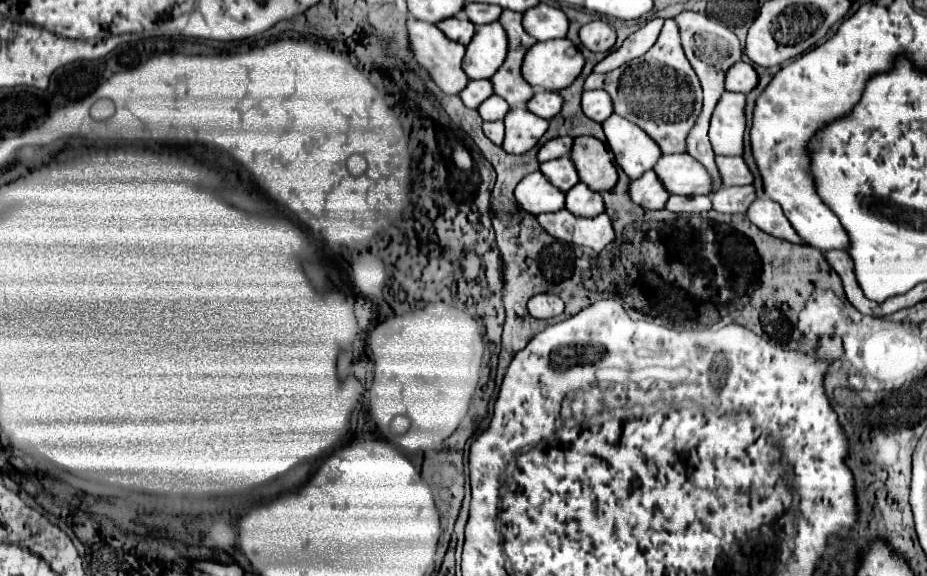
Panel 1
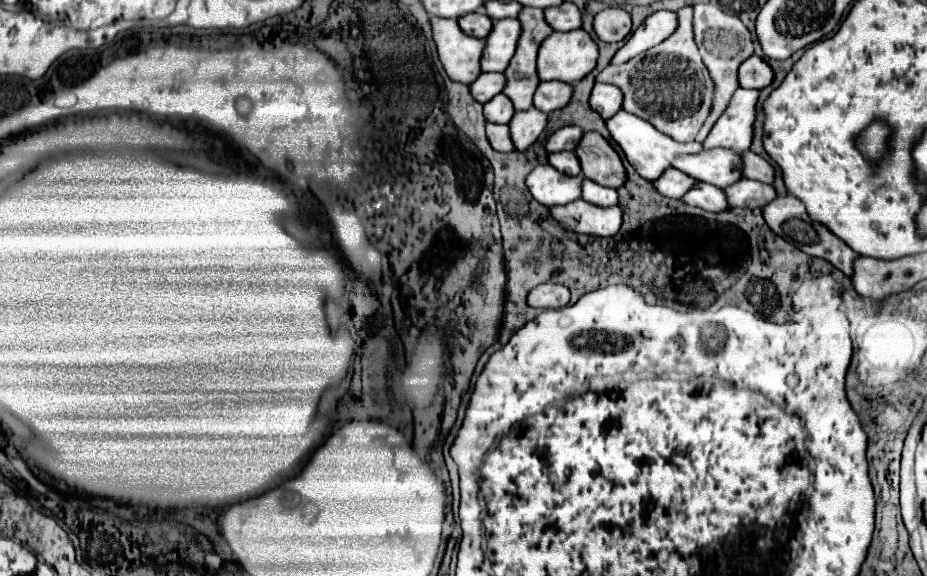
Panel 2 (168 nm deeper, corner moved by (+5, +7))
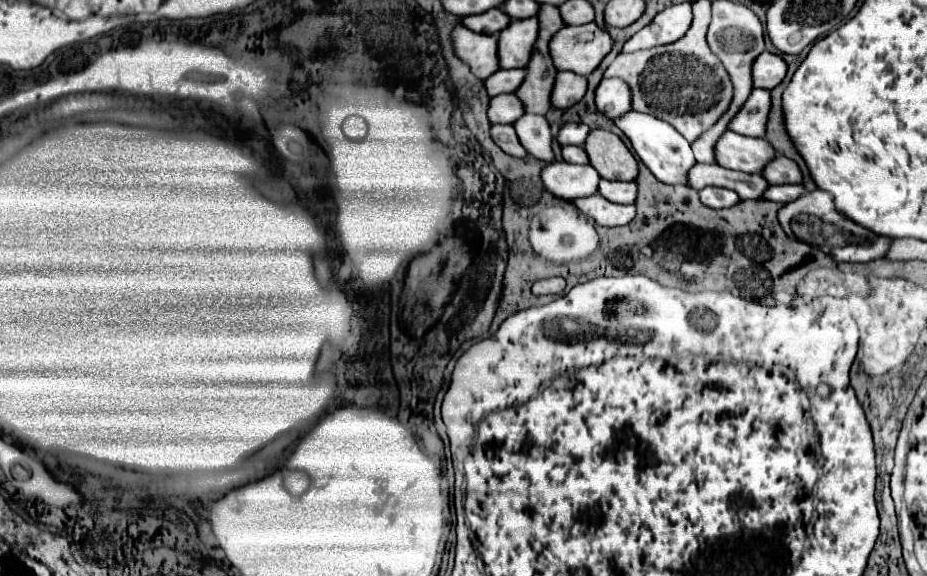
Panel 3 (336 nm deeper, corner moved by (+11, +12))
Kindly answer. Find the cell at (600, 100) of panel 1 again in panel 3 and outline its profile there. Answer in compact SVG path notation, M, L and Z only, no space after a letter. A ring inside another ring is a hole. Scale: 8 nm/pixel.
M603 79L595 91L597 107L609 119L617 119L631 111L631 91L621 79Z

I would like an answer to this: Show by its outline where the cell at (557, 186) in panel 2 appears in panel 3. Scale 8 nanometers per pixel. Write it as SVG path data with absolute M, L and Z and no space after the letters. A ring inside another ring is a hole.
M549 163L541 173L543 185L561 199L579 199L597 193L599 173L591 165L573 163Z

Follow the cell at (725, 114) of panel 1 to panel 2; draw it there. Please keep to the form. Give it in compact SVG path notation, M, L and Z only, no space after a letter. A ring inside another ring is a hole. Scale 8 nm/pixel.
M737 88L725 112L719 116L707 140L703 142L703 148L731 148L735 152L747 152L753 138L757 98L759 90Z

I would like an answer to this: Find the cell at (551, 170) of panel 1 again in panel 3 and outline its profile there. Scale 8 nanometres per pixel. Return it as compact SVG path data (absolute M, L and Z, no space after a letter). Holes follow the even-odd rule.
M567 145L567 147L563 147L563 159L567 163L577 163L577 165L589 163L589 157L587 157L585 149L579 147L579 145Z

